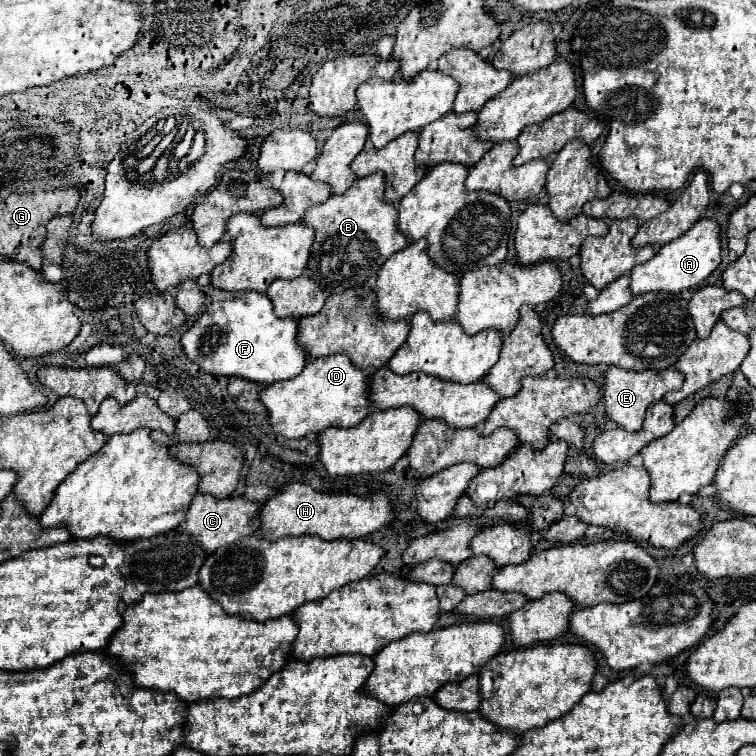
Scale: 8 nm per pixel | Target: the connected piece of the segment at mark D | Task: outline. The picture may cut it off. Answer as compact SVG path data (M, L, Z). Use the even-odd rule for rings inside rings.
M330 354L308 360L304 372L292 380L280 380L262 390L260 398L268 408L270 424L276 434L286 438L304 438L326 428L350 428L360 424L370 412L370 374L358 368L346 354Z

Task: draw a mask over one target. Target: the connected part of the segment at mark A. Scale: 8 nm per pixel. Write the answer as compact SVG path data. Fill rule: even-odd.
M700 218L686 234L678 240L672 240L658 248L656 256L646 264L640 264L632 270L630 288L634 294L644 292L682 292L700 286L722 262L722 246L720 246L720 226L716 220Z

